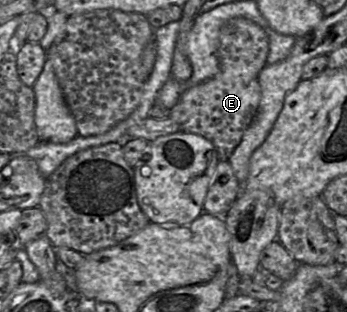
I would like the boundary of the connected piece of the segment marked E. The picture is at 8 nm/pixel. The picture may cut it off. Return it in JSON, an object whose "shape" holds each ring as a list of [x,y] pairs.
{"shape":[[[234,17],[222,25],[219,41],[219,71],[214,77],[185,90],[176,105],[170,110],[169,117],[180,126],[181,131],[200,135],[209,140],[216,148],[219,161],[228,161],[256,115],[261,98],[258,76],[266,65],[269,38],[265,30],[258,24],[243,17]]]}

